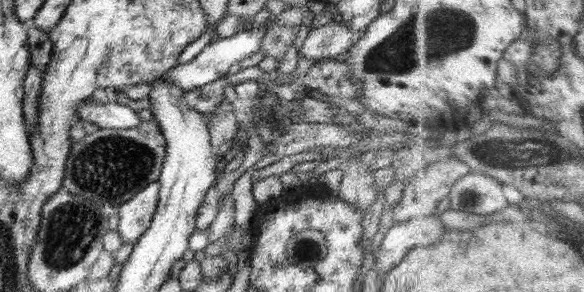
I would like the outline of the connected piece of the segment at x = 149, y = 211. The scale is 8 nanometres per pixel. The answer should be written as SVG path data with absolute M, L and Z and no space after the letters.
M158 182L148 184L137 192L131 200L125 201L117 208L119 232L124 242L136 243L149 228L158 207L160 185Z

